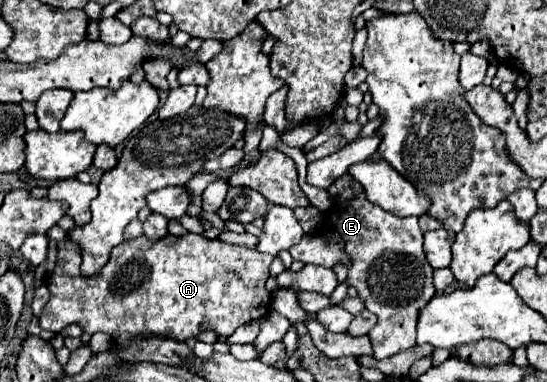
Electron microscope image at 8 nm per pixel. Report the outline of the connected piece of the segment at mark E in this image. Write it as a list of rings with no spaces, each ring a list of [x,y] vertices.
[[[363,193],[355,195],[351,201],[339,201],[329,211],[323,213],[323,229],[317,233],[303,235],[301,243],[289,249],[291,257],[301,263],[317,263],[323,267],[335,267],[337,263],[347,267],[347,283],[357,289],[359,297],[363,299],[365,307],[379,317],[379,323],[369,331],[369,339],[373,343],[373,357],[385,359],[399,351],[407,351],[415,345],[415,327],[417,327],[417,313],[431,301],[435,295],[433,285],[433,267],[425,259],[423,253],[423,231],[419,229],[417,217],[397,217],[381,207],[367,201]]]

